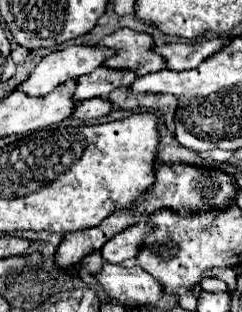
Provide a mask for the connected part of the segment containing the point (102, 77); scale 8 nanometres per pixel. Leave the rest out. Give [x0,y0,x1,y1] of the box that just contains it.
[75,66,135,102]

